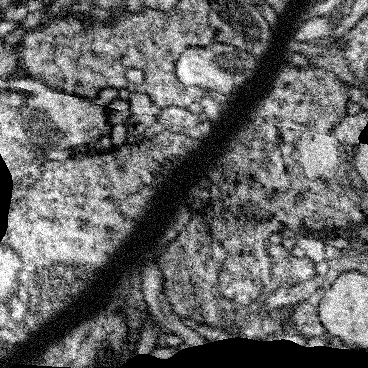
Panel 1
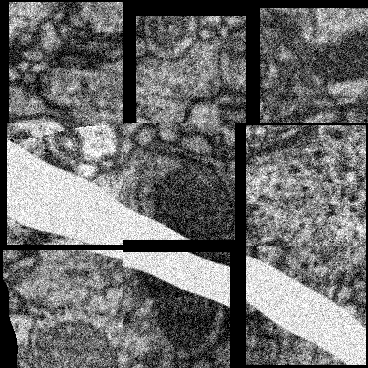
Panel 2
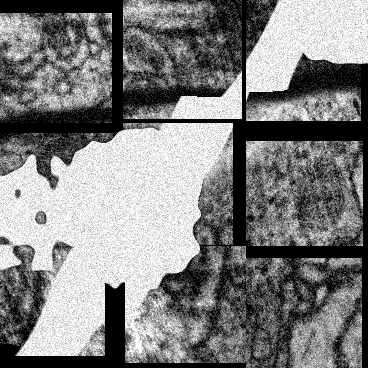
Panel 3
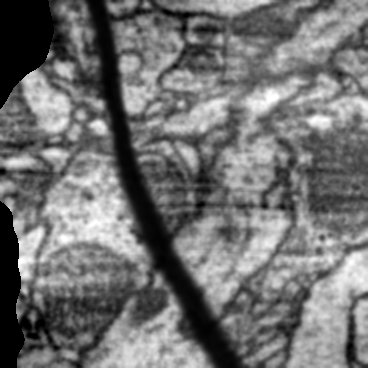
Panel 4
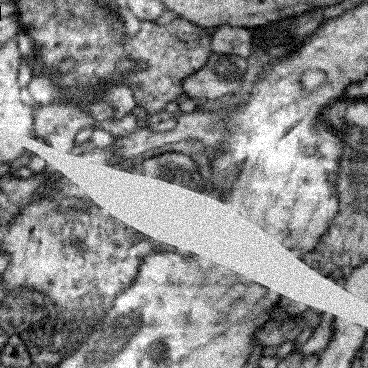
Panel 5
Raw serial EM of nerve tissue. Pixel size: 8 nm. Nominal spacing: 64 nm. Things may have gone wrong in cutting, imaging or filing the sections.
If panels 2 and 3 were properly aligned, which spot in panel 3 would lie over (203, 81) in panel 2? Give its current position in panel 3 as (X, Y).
(99, 84)

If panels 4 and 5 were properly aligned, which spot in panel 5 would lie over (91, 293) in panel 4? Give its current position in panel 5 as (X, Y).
(70, 316)

